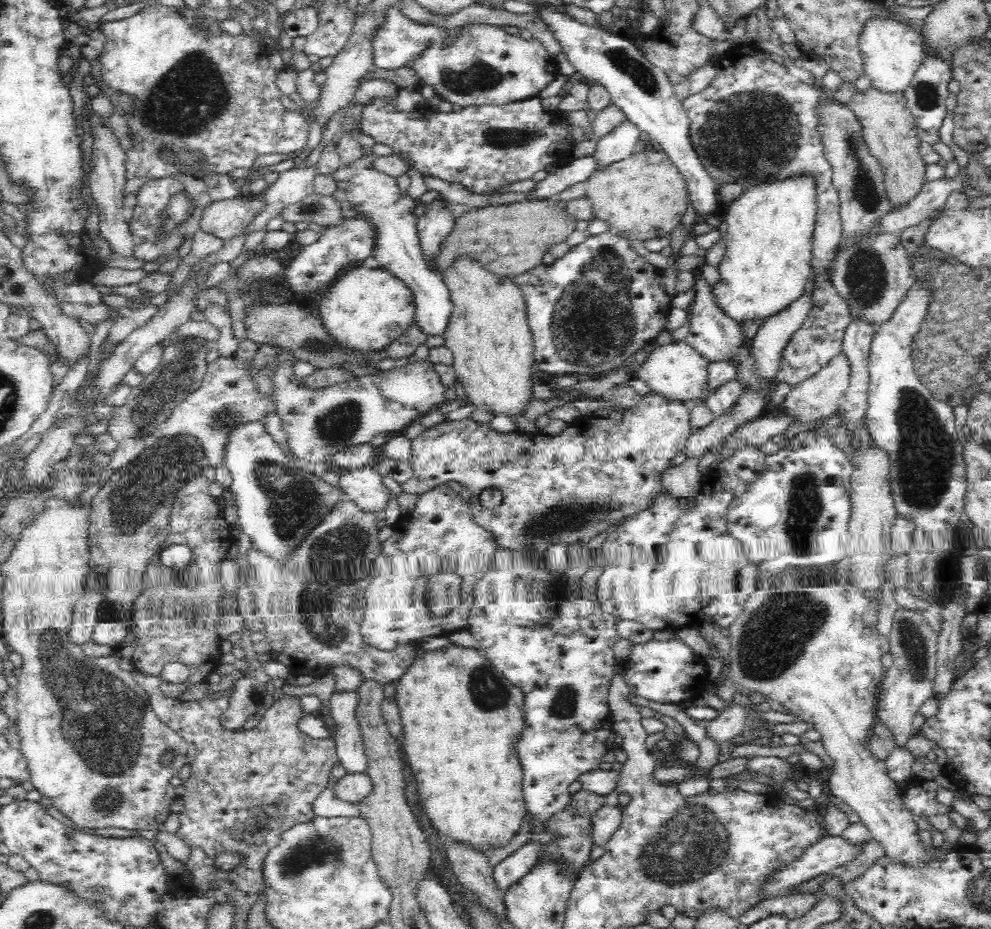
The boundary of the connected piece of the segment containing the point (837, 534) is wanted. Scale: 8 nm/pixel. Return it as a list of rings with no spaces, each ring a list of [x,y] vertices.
[[[802,431],[798,434],[793,434],[790,444],[775,455],[768,455],[766,457],[765,465],[763,466],[762,474],[759,475],[754,482],[751,482],[746,489],[746,492],[733,498],[728,505],[727,521],[729,522],[729,533],[742,542],[744,552],[752,562],[756,562],[760,566],[758,572],[765,570],[770,574],[778,574],[778,570],[788,568],[788,566],[828,566],[834,562],[840,562],[842,559],[848,557],[848,550],[846,550],[846,542],[848,540],[849,518],[851,515],[851,476],[854,467],[851,459],[846,457],[846,453],[838,449],[828,438],[820,436],[816,431]]]

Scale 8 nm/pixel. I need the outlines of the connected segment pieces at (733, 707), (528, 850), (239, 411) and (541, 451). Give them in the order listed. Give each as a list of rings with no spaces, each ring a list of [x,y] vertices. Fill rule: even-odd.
[[[732,703],[716,717],[707,721],[706,737],[721,744],[741,734],[749,712],[743,705]]]
[[[537,840],[528,841],[493,867],[494,883],[504,894],[536,865],[536,844],[539,843]]]
[[[259,345],[250,362],[231,357],[218,357],[209,362],[204,372],[203,383],[194,392],[188,392],[186,398],[174,406],[169,418],[155,425],[155,430],[144,432],[145,445],[154,445],[163,436],[175,437],[176,434],[187,434],[194,437],[203,448],[206,464],[214,469],[223,464],[224,444],[228,432],[239,423],[264,420],[275,410],[275,401],[263,396],[252,381],[252,372],[258,372],[264,364],[274,373],[276,354],[280,347]]]
[[[652,391],[626,409],[620,422],[584,414],[554,436],[523,435],[518,430],[500,433],[489,430],[486,423],[477,424],[468,419],[445,421],[411,440],[413,475],[401,484],[402,490],[406,494],[424,494],[438,484],[458,482],[471,492],[468,503],[478,526],[489,530],[502,548],[535,552],[543,564],[543,553],[548,546],[586,545],[603,531],[611,531],[628,516],[652,504],[662,492],[660,472],[672,466],[670,461],[676,454],[683,453],[692,433],[690,408],[686,402]],[[488,488],[502,492],[502,502],[495,508],[484,508],[480,504],[480,494]]]

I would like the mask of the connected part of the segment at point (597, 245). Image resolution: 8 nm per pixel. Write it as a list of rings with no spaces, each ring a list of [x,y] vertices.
[[[611,229],[598,235],[588,234],[584,242],[577,246],[569,247],[568,252],[566,252],[562,258],[558,258],[558,260],[554,260],[554,262],[550,264],[540,264],[525,274],[520,274],[512,278],[514,284],[520,288],[524,302],[526,303],[527,321],[533,336],[533,355],[536,369],[550,374],[568,374],[583,378],[597,377],[603,373],[627,365],[639,348],[643,348],[646,344],[655,339],[660,332],[666,329],[667,316],[672,306],[670,296],[664,293],[664,290],[660,288],[661,276],[662,274],[658,267],[649,264],[644,257],[634,250],[629,242],[629,237],[616,233]]]

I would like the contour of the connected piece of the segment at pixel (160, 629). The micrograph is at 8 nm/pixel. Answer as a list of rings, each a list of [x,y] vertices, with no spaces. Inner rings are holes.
[[[203,474],[192,477],[176,494],[169,518],[169,532],[165,545],[185,544],[192,548],[192,560],[190,566],[181,573],[169,570],[160,562],[159,553],[150,559],[145,572],[144,590],[134,604],[134,624],[132,631],[139,639],[138,648],[135,650],[131,661],[135,669],[140,669],[144,674],[159,677],[164,666],[168,663],[179,662],[188,667],[189,678],[183,684],[170,684],[162,681],[160,689],[166,697],[174,697],[186,691],[189,687],[206,682],[208,676],[216,671],[221,664],[220,644],[221,638],[217,634],[217,621],[220,617],[219,600],[223,592],[221,579],[221,562],[226,559],[233,539],[231,528],[222,517],[221,506],[208,490],[209,481]]]

